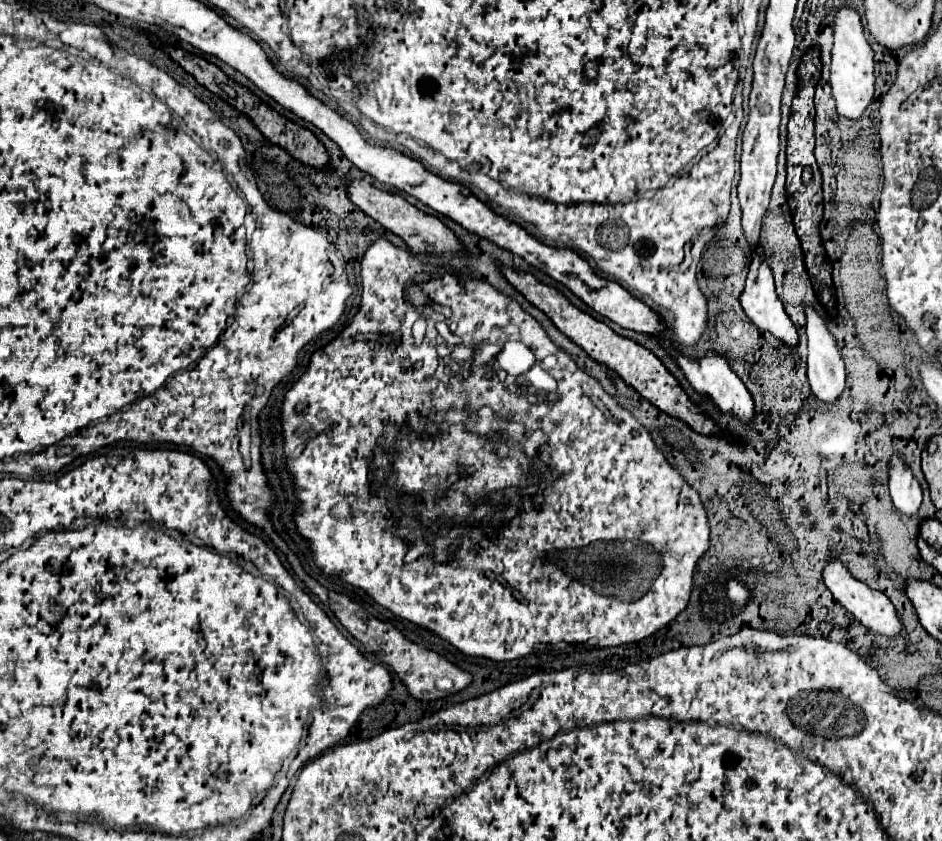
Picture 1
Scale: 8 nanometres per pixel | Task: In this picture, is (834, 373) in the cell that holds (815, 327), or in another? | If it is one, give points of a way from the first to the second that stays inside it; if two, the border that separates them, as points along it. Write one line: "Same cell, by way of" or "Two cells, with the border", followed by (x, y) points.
Same cell, by way of (824, 351)

